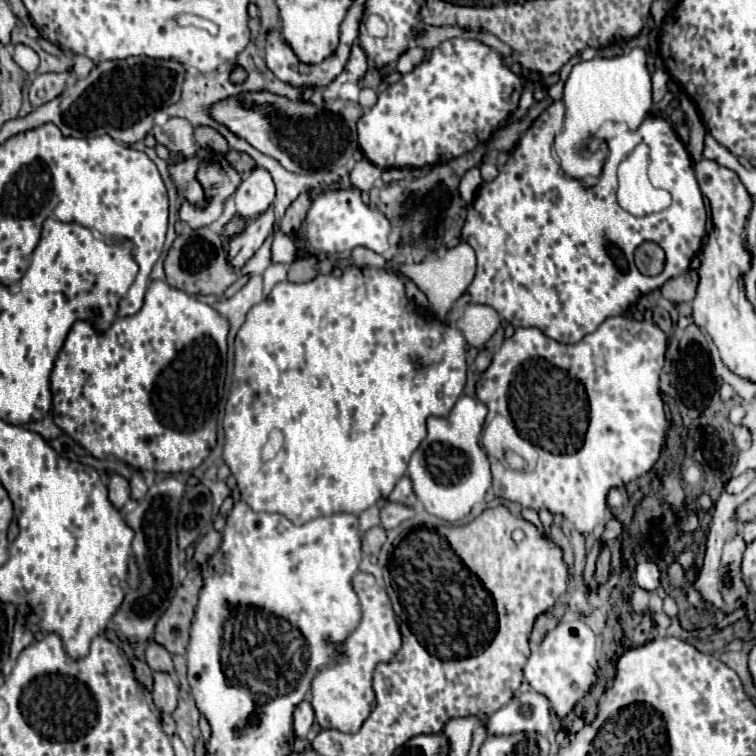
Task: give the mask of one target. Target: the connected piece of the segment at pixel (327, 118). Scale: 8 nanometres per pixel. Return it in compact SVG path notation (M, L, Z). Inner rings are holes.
M260 91L240 93L226 101L218 101L210 107L210 115L264 155L280 161L284 169L312 175L318 171L348 169L352 155L358 149L356 121L362 117L362 107L352 101L340 101L336 113L326 107L304 103L300 99L290 101L286 97Z

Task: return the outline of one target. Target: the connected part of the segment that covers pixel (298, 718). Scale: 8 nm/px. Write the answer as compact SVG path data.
M304 699L296 711L294 711L294 733L296 737L306 737L310 727L312 727L312 721L314 721L314 711L312 711L312 705L308 699Z

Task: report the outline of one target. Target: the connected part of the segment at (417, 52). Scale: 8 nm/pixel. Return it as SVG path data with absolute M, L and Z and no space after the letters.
M412 47L412 49L408 49L408 51L400 57L396 69L398 69L402 75L404 75L404 73L410 73L410 71L412 71L418 63L422 63L426 57L428 57L428 51L426 51L426 49L422 49L422 47Z

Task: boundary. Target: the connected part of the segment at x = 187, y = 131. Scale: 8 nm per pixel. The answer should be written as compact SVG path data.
M170 117L164 125L156 125L152 135L158 143L164 143L168 151L180 153L184 157L190 157L200 149L200 145L194 141L194 127L188 119L182 117Z

